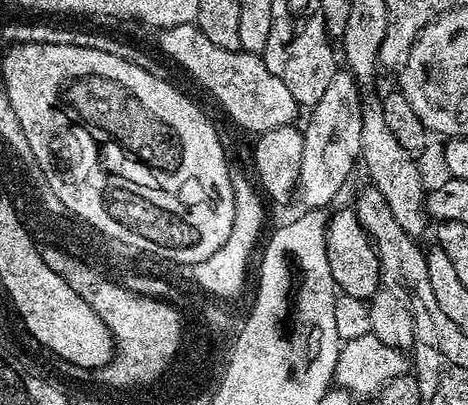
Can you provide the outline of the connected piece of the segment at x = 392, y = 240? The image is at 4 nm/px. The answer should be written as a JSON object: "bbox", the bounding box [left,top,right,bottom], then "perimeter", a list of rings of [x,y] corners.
{"bbox":[354,187,438,342],"perimeter":[[[365,187],[366,190],[357,198],[354,203],[354,211],[358,222],[368,231],[368,236],[376,247],[376,257],[380,263],[380,282],[385,284],[387,280],[410,280],[408,286],[414,290],[414,308],[410,310],[410,318],[414,322],[414,334],[422,334],[424,342],[424,332],[430,332],[428,328],[434,328],[436,318],[430,312],[436,312],[438,298],[434,298],[434,289],[430,287],[430,274],[426,271],[425,249],[416,245],[417,239],[412,237],[402,226],[398,226],[398,221],[394,219],[394,214],[390,214],[390,206],[386,206],[386,198],[378,194],[374,187]]]}

